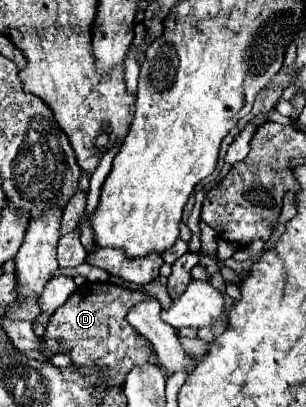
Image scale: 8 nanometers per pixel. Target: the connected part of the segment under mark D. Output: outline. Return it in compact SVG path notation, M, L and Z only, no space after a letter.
M110 281L84 283L50 317L44 341L56 353L60 353L58 341L66 341L68 345L72 345L72 351L68 353L72 357L72 363L88 367L94 361L100 361L102 373L106 373L104 375L106 383L108 385L122 385L128 371L134 365L146 363L146 359L150 355L150 347L138 337L138 331L126 321L128 309L132 305L136 305L138 301L140 301L138 291L130 291L130 289L114 285Z

